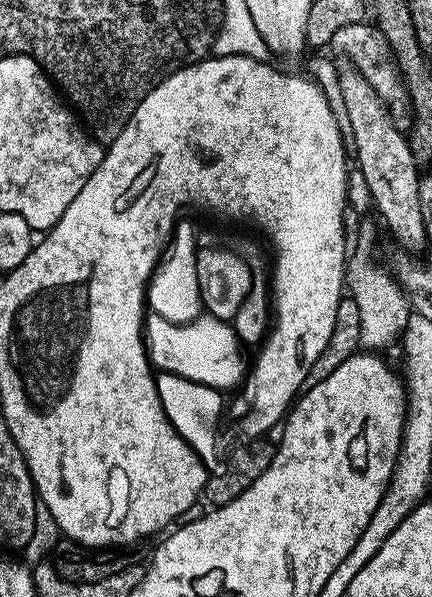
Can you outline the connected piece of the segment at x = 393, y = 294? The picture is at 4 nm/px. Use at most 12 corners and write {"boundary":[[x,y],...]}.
{"boundary":[[362,222],[346,262],[361,346],[404,336],[410,302],[376,258],[377,222]]}

